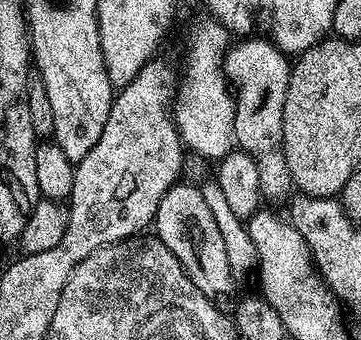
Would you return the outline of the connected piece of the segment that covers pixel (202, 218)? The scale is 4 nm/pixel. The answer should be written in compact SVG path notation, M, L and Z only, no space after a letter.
M179 183L167 191L160 199L160 207L152 222L153 232L180 259L184 271L194 279L196 287L204 291L209 301L221 302L221 297L234 293L235 274L228 267L228 255L224 248L224 238L220 235L212 210L204 203L204 195L197 184Z

